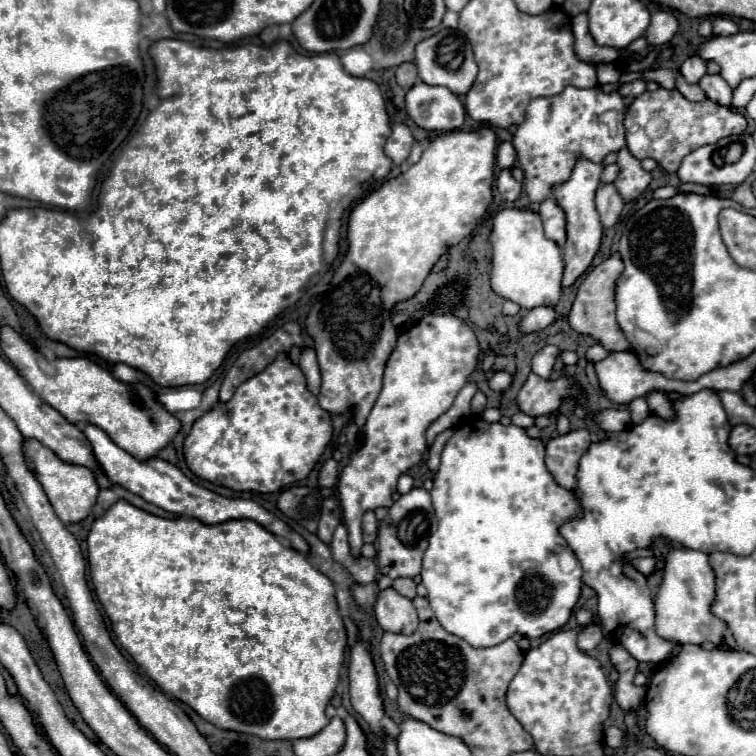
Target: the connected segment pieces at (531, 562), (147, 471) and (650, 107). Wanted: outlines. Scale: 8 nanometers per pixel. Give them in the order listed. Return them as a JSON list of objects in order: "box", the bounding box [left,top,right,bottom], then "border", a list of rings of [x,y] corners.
[{"box":[422,420,582,648],"border":[[[482,420],[458,426],[446,442],[442,462],[432,488],[438,530],[422,562],[422,584],[428,590],[430,606],[438,622],[450,634],[466,640],[474,648],[488,648],[514,634],[540,638],[562,628],[580,598],[582,566],[564,542],[560,526],[582,514],[574,492],[556,484],[544,466],[544,442],[530,438],[520,426],[486,424]]]},{"box":[84,424,308,554],"border":[[[88,424],[84,428],[86,438],[92,442],[94,448],[94,456],[100,464],[100,468],[106,472],[106,476],[114,482],[124,486],[126,490],[142,496],[146,502],[156,504],[160,508],[164,508],[166,512],[172,514],[180,514],[180,516],[188,516],[188,518],[196,518],[204,524],[222,524],[226,520],[234,520],[234,518],[250,518],[254,522],[258,522],[260,526],[264,526],[268,532],[282,536],[290,542],[290,546],[294,550],[298,550],[300,554],[308,554],[308,542],[304,542],[304,538],[294,532],[284,520],[280,520],[276,514],[268,512],[264,506],[260,506],[254,500],[244,500],[244,498],[224,498],[212,490],[206,490],[202,486],[198,486],[196,482],[192,482],[178,466],[162,460],[162,458],[152,458],[148,462],[140,462],[136,460],[132,454],[128,454],[126,450],[122,450],[116,442],[112,442],[112,438],[100,430],[98,426]]]},{"box":[624,88,748,174],"border":[[[658,88],[656,92],[644,92],[630,104],[624,126],[632,156],[654,158],[664,172],[672,174],[678,170],[686,154],[704,144],[714,144],[730,134],[742,134],[748,122],[744,114],[732,110],[730,106],[720,106],[708,98],[704,102],[688,102],[678,90]]]}]

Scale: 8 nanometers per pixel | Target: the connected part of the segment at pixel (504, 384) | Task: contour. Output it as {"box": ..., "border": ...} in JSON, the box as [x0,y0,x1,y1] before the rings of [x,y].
{"box":[490,370,512,390],"border":[[[496,370],[490,378],[490,388],[492,390],[506,390],[512,384],[512,376],[506,370]]]}

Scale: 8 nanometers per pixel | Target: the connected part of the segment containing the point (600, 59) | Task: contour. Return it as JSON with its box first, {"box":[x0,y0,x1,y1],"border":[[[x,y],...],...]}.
{"box":[572,12,634,64],"border":[[[582,12],[578,16],[572,18],[572,30],[574,30],[574,50],[576,56],[584,62],[590,64],[608,64],[608,62],[616,62],[620,56],[622,58],[634,58],[630,52],[626,50],[616,50],[616,48],[608,48],[608,46],[598,46],[588,30],[588,16]]]}

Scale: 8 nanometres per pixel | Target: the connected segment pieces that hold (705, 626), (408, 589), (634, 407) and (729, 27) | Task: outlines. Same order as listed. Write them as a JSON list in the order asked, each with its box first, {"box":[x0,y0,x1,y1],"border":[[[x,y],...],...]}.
[{"box":[654,548,726,644],"border":[[[672,548],[666,556],[664,578],[654,598],[656,632],[664,640],[674,644],[720,644],[726,624],[710,612],[714,600],[714,572],[708,562],[708,554],[688,548]]]},{"box":[392,578,416,598],"border":[[[396,578],[392,588],[394,588],[396,592],[404,594],[406,598],[414,598],[414,596],[416,596],[416,584],[414,584],[412,578]]]},{"box":[628,398,650,424],"border":[[[636,398],[636,400],[628,406],[628,410],[630,410],[630,414],[632,414],[634,424],[640,424],[640,422],[644,422],[644,420],[650,416],[650,408],[648,408],[648,404],[646,404],[644,398]]]},{"box":[712,16,738,36],"border":[[[716,16],[712,20],[712,28],[714,28],[714,36],[732,36],[738,32],[738,26],[728,16]]]}]

